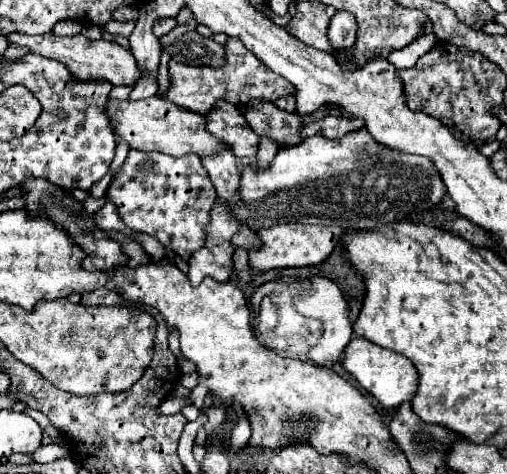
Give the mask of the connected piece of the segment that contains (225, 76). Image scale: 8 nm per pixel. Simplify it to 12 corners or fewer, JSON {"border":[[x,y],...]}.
{"border":[[237,38],[225,66],[169,62],[165,98],[207,114],[215,102],[247,106],[293,94]]}

